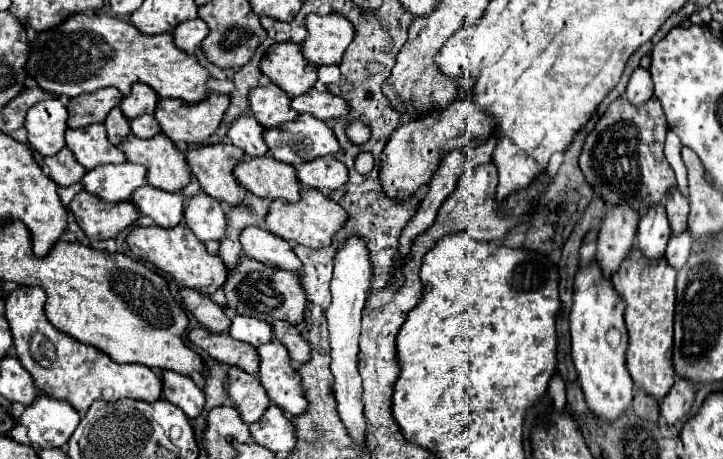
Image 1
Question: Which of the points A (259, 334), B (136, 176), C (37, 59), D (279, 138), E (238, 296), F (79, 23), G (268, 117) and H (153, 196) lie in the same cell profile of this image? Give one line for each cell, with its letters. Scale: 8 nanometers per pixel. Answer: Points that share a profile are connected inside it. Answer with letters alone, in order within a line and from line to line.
A
B
C F
D
E
G
H

